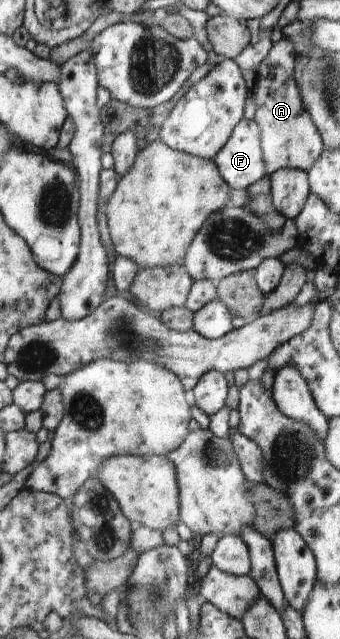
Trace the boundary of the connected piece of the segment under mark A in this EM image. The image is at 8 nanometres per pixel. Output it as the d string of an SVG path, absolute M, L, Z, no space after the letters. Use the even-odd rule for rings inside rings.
M282 38L271 45L268 55L258 67L258 77L253 89L256 99L254 121L260 130L260 143L268 174L284 168L307 172L322 157L324 143L318 125L303 103L298 81L295 79L296 51L294 44Z

